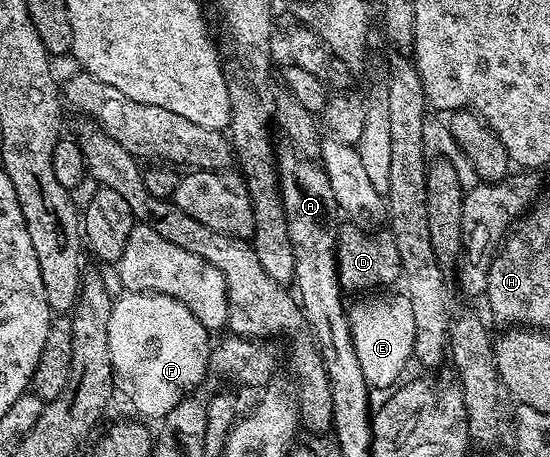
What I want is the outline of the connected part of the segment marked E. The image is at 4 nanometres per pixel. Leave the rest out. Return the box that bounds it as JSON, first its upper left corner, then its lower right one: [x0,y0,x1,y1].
[349,299,415,391]

